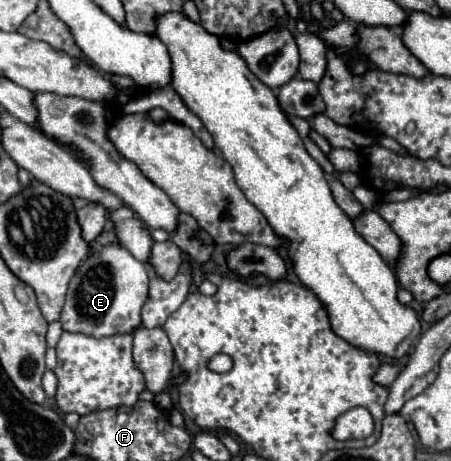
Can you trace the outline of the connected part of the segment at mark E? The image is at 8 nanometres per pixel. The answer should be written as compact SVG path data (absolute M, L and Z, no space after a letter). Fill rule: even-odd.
M109 245L101 253L87 257L69 283L67 301L59 323L63 331L83 333L95 339L133 333L141 327L141 309L149 297L149 273L125 247Z

